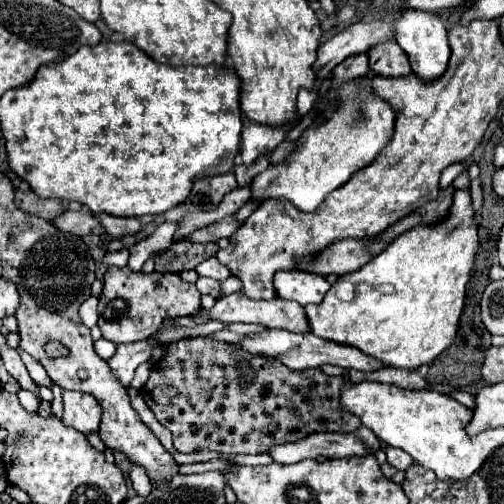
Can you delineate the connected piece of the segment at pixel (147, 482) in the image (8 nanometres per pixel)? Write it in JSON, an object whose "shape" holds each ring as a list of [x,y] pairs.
{"shape":[[[131,463],[129,479],[131,479],[131,485],[137,491],[137,495],[147,495],[147,491],[151,491],[151,479],[149,479],[147,471],[141,465]]]}

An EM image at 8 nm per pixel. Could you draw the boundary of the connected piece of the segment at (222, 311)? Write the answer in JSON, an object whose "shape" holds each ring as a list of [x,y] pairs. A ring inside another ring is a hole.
{"shape":[[[231,293],[227,297],[221,297],[215,301],[215,305],[199,313],[209,315],[213,321],[229,323],[229,321],[241,321],[241,323],[259,323],[263,327],[277,327],[287,331],[309,331],[305,327],[305,311],[297,303],[289,303],[283,299],[271,299],[271,301],[253,301],[247,299],[241,293]]]}

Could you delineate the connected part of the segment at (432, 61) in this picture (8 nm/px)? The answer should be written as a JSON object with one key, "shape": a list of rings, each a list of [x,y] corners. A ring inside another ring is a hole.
{"shape":[[[407,11],[399,21],[397,21],[397,43],[401,49],[407,53],[413,73],[423,81],[423,83],[433,83],[437,81],[449,65],[449,43],[447,43],[447,25],[443,19],[439,19],[433,13],[421,13],[421,11]]]}

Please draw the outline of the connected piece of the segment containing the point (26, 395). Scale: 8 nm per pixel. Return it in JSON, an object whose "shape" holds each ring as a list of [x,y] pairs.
{"shape":[[[19,389],[17,397],[19,397],[21,405],[23,405],[27,411],[37,411],[37,409],[39,409],[39,397],[37,397],[35,393],[25,391],[25,389]]]}

